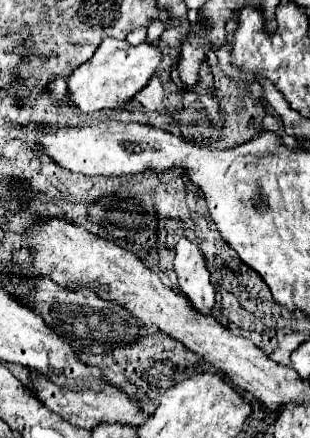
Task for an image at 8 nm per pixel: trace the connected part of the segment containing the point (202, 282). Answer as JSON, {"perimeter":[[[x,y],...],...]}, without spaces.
{"perimeter":[[[181,239],[177,243],[177,255],[175,255],[175,273],[181,293],[189,299],[191,307],[207,315],[215,305],[215,289],[209,281],[209,269],[205,265],[205,257],[197,243],[191,243],[189,239]]]}

